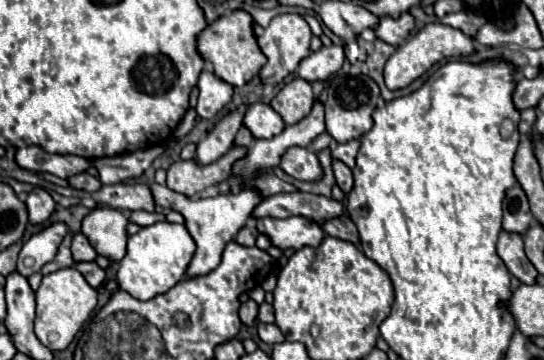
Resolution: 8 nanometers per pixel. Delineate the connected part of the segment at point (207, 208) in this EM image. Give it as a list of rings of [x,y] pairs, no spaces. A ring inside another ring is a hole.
[[[153,184],[151,186],[151,194],[153,194],[153,200],[155,204],[159,206],[165,206],[165,208],[171,208],[171,210],[177,210],[179,214],[183,214],[185,218],[185,228],[189,230],[189,234],[193,236],[195,244],[197,244],[197,252],[187,268],[187,274],[193,278],[193,276],[201,276],[201,274],[207,274],[211,272],[213,268],[217,268],[217,264],[221,262],[221,254],[225,250],[225,246],[237,236],[237,232],[247,224],[249,216],[253,216],[253,210],[257,208],[257,204],[261,204],[263,196],[257,188],[247,188],[247,190],[241,190],[237,194],[229,192],[229,194],[219,194],[219,196],[213,196],[213,198],[199,198],[199,200],[191,200],[179,192],[173,192],[169,190],[167,186],[159,186],[159,184]]]

